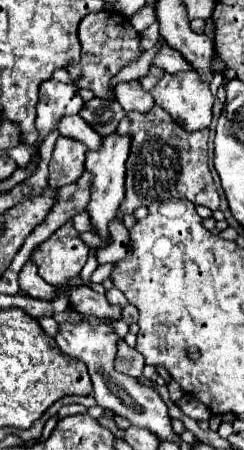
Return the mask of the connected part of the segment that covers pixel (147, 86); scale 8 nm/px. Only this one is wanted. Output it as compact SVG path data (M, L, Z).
M150 67L150 73L140 81L143 89L150 91L150 89L162 79L162 75L164 75L164 71L160 71L160 69L156 69L156 67Z

